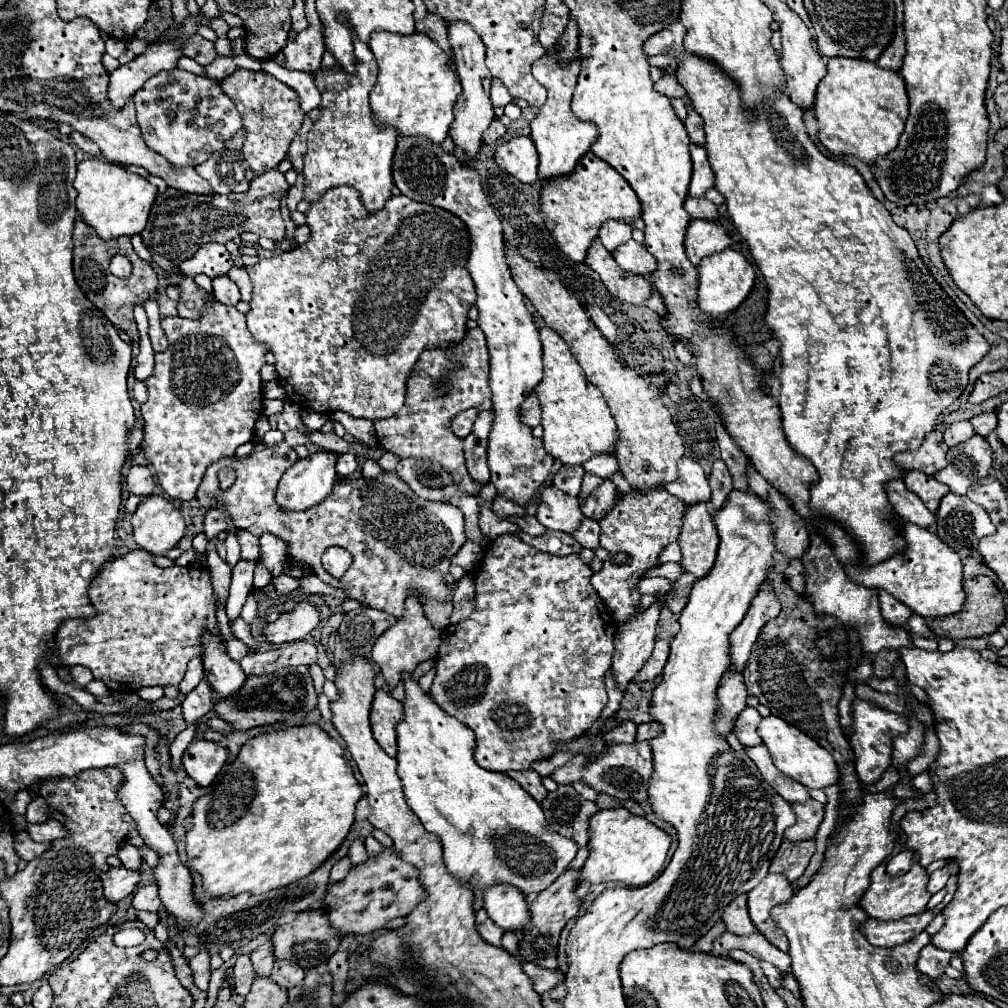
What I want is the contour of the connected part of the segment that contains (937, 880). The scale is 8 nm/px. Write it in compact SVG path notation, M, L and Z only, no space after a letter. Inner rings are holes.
M946 866L940 868L940 870L936 870L936 872L932 872L932 874L930 874L930 880L928 880L928 892L934 894L934 892L938 892L940 888L944 888L948 876L950 876L950 872L948 872Z

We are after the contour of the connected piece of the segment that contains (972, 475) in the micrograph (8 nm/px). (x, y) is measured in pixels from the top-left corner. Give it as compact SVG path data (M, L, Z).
M974 434L968 442L956 444L948 450L948 466L934 476L950 486L956 494L966 494L968 486L988 476L992 466L992 450L986 438Z

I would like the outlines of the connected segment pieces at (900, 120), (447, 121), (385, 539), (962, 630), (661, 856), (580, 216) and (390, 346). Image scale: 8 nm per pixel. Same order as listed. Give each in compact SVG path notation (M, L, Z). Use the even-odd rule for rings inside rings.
M832 58L828 60L828 74L822 78L816 90L816 118L818 118L818 136L822 144L838 158L852 156L864 164L874 164L878 158L888 156L896 146L908 118L908 96L904 78L898 72L878 68L874 62L860 58Z
M372 32L370 50L378 62L378 82L370 92L370 108L376 126L392 126L400 136L426 136L440 146L454 122L454 104L462 92L458 74L448 66L446 54L424 34L400 36Z
M286 442L252 452L246 458L218 460L208 466L196 496L208 510L214 506L212 496L220 494L236 528L246 528L256 536L262 532L276 534L290 544L290 556L306 562L322 582L394 618L404 616L404 602L410 596L416 596L422 604L428 600L452 600L454 588L446 584L446 574L450 572L450 558L466 542L464 516L456 506L422 500L394 472L386 472L380 478L336 482L332 494L314 508L306 512L282 512L274 502L276 486L296 460L296 452ZM222 468L236 472L234 484L224 492L218 480ZM330 546L342 546L354 558L342 578L334 578L322 568L320 558Z
M976 576L964 582L964 592L966 592L966 602L964 602L964 610L950 616L950 618L936 618L936 620L928 620L928 626L934 630L934 634L938 636L946 636L950 640L958 640L958 638L974 638L974 636L988 636L992 632L998 630L998 626L1004 622L1006 618L1006 608L1004 608L1004 598L1000 594L1000 590L996 588L996 584L988 578L988 576Z
M612 808L600 810L590 818L590 856L582 866L580 880L590 884L602 882L624 882L630 888L640 888L650 884L664 866L668 848L670 848L670 834L646 818L630 814L626 808Z
M588 152L578 162L576 170L570 176L546 182L540 194L540 204L548 230L552 232L560 250L572 262L582 262L586 258L588 246L598 236L600 226L608 218L616 218L618 222L628 222L628 224L640 218L640 200L636 198L632 186L628 186L624 178L620 178L620 174L616 174L608 164L604 164L592 152Z
M350 186L330 188L328 194L324 194L314 206L306 212L306 224L310 228L310 238L306 244L294 246L292 250L284 252L282 256L274 256L268 260L260 260L256 266L246 266L250 280L254 284L252 300L250 300L250 312L246 316L248 330L256 342L264 342L268 350L276 356L276 372L278 380L284 386L288 398L298 404L302 410L314 410L314 412L346 412L354 418L388 418L400 412L406 400L406 382L412 366L416 364L418 356L436 346L448 346L450 342L460 342L466 334L466 320L468 310L476 302L476 290L474 282L466 270L466 260L470 254L470 234L468 228L464 228L464 222L456 218L452 212L444 208L436 208L430 204L422 204L416 200L410 200L408 196L392 196L384 210L376 214L368 214L360 202L360 196Z

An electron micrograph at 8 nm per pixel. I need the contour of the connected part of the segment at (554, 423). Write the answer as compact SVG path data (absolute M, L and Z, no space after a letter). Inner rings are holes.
M540 328L540 340L544 346L544 378L534 392L542 406L542 440L546 452L562 464L584 464L592 454L612 454L618 434L600 390L586 380L566 342L552 328Z

